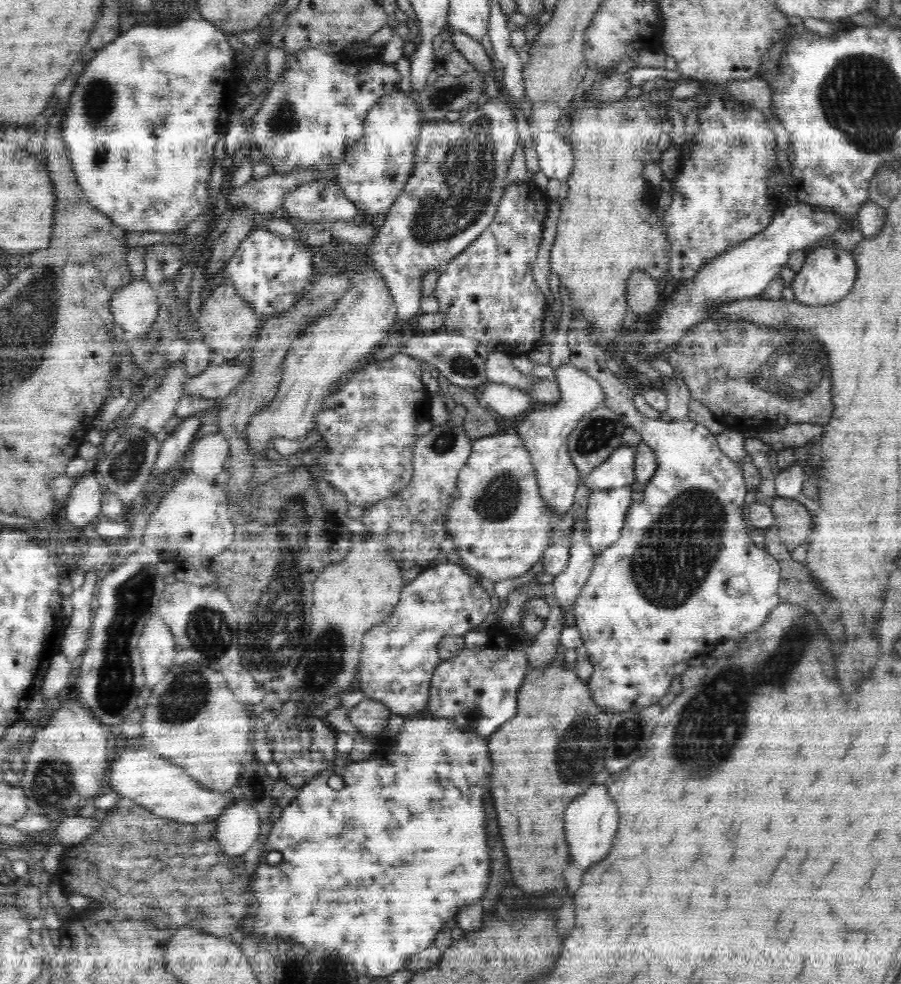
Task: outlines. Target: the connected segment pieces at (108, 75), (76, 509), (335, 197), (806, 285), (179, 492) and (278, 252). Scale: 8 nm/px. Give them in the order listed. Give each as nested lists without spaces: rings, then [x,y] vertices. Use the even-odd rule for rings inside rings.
[[[182,20],[178,26],[156,26],[155,24],[138,24],[128,32],[120,33],[114,42],[110,42],[104,50],[96,54],[96,58],[84,68],[80,78],[76,80],[76,88],[68,100],[68,108],[61,118],[61,139],[67,148],[67,157],[70,159],[78,185],[85,193],[88,203],[100,213],[105,214],[116,226],[130,232],[180,232],[185,230],[190,222],[194,222],[200,214],[207,210],[209,204],[209,185],[214,163],[214,146],[218,138],[224,136],[228,121],[235,107],[239,75],[236,72],[237,64],[233,60],[234,50],[228,43],[228,35],[208,20]]]
[[[85,473],[71,488],[63,514],[68,524],[83,527],[102,518],[102,493],[104,487],[95,473]]]
[[[315,181],[299,187],[285,199],[283,209],[288,215],[297,217],[302,224],[314,222],[331,224],[338,220],[356,220],[360,215],[358,208],[346,199],[342,189],[334,181]]]
[[[826,242],[826,247],[818,244],[806,253],[804,266],[798,270],[792,287],[795,302],[802,306],[828,306],[840,303],[852,290],[856,269],[853,254],[848,248],[841,248],[834,242]]]
[[[190,472],[183,479],[176,481],[170,491],[159,500],[146,526],[144,544],[146,548],[158,550],[162,554],[170,550],[170,556],[180,560],[192,556],[214,558],[226,546],[232,544],[235,524],[229,513],[230,506],[225,487],[201,478],[195,472]]]
[[[261,221],[256,226],[240,242],[233,252],[234,256],[219,270],[216,281],[235,286],[237,294],[250,303],[262,321],[266,321],[280,317],[297,306],[297,299],[310,290],[312,280],[319,276],[314,263],[320,255],[303,242],[273,234],[269,228],[262,227]]]

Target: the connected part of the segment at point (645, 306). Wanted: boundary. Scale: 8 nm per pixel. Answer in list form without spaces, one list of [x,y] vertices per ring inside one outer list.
[[[633,270],[626,285],[627,305],[636,315],[648,314],[658,304],[658,280],[642,270]]]

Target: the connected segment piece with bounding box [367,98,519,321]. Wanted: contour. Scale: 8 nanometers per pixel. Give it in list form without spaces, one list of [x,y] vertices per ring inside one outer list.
[[[504,98],[498,100],[485,99],[484,102],[479,104],[476,110],[469,110],[466,108],[466,114],[462,114],[462,118],[458,118],[456,121],[440,120],[436,122],[424,122],[420,128],[420,136],[418,136],[418,144],[416,144],[416,150],[414,152],[413,163],[414,171],[408,183],[405,185],[404,191],[401,196],[393,203],[390,211],[382,217],[381,223],[379,223],[378,236],[374,238],[370,250],[367,250],[367,256],[369,260],[373,262],[373,267],[381,274],[383,279],[388,285],[389,291],[393,296],[393,300],[397,309],[398,320],[408,320],[412,316],[420,313],[420,301],[421,295],[421,280],[425,274],[431,270],[438,271],[442,269],[452,257],[456,257],[463,250],[466,250],[472,242],[475,242],[487,229],[491,222],[494,220],[496,212],[498,210],[499,203],[502,201],[502,196],[505,194],[507,188],[507,175],[508,169],[512,162],[512,155],[516,146],[518,146],[518,131],[516,127],[516,119],[514,113],[510,109],[510,105]]]

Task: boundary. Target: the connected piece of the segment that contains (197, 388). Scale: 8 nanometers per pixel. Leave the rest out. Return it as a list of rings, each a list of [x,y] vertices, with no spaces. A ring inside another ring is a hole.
[[[248,359],[241,365],[229,365],[228,363],[214,365],[212,362],[202,374],[188,377],[186,382],[183,382],[182,395],[200,396],[204,400],[222,400],[241,383],[248,371]]]

